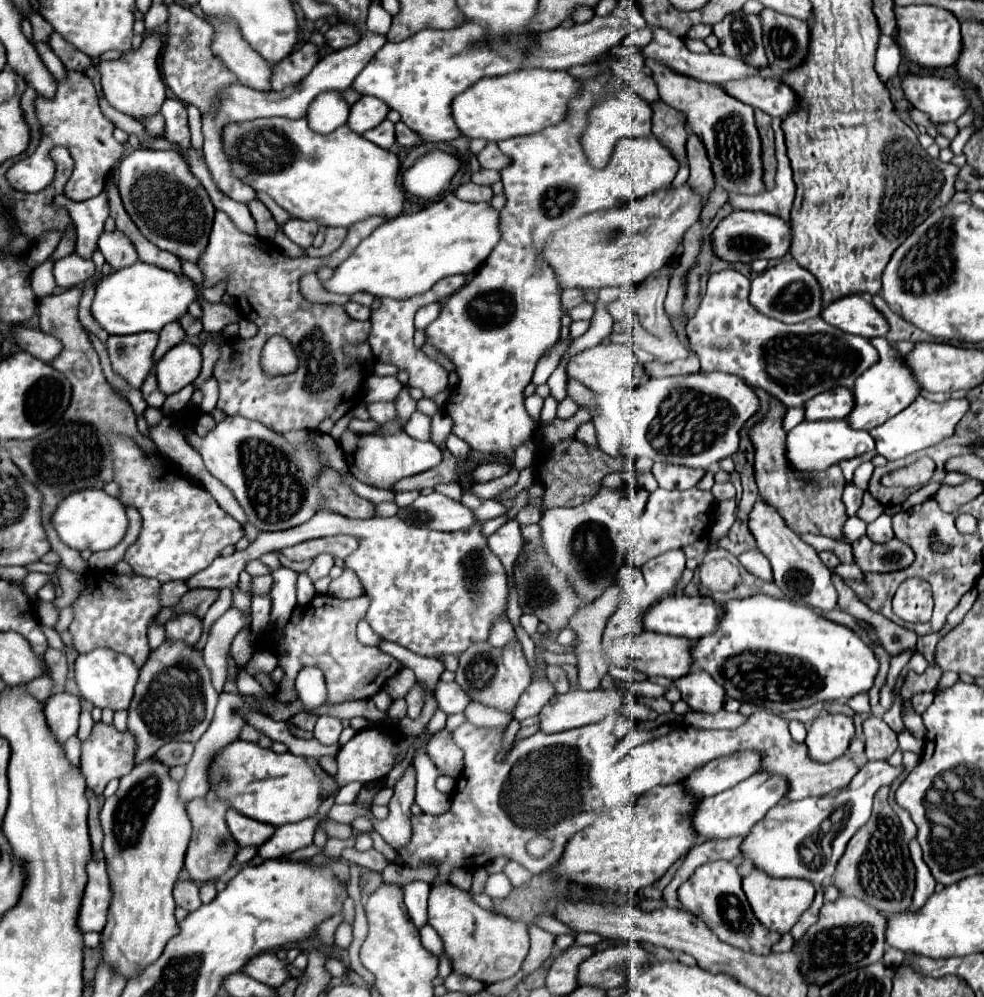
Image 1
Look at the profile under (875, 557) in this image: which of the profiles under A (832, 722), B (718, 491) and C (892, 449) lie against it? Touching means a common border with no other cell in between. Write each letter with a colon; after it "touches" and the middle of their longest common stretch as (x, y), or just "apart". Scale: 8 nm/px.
A: apart
B: apart
C: apart

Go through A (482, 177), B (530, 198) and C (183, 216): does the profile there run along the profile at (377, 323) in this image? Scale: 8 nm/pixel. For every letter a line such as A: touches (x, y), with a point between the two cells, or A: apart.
A: apart
B: touches (455, 291)
C: apart

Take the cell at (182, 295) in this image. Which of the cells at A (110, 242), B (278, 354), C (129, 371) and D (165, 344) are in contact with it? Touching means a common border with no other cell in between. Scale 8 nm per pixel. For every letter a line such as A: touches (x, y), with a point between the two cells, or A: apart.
A: touches (125, 267)
B: apart
C: touches (134, 333)
D: touches (168, 323)

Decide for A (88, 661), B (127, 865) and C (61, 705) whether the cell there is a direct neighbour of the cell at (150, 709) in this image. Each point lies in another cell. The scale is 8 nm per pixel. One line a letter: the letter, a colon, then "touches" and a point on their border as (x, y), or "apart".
A: touches (134, 688)
B: touches (144, 759)
C: apart

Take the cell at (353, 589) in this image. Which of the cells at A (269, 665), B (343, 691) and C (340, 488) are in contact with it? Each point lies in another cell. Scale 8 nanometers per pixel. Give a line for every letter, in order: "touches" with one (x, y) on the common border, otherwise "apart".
A: apart
B: touches (343, 598)
C: apart

